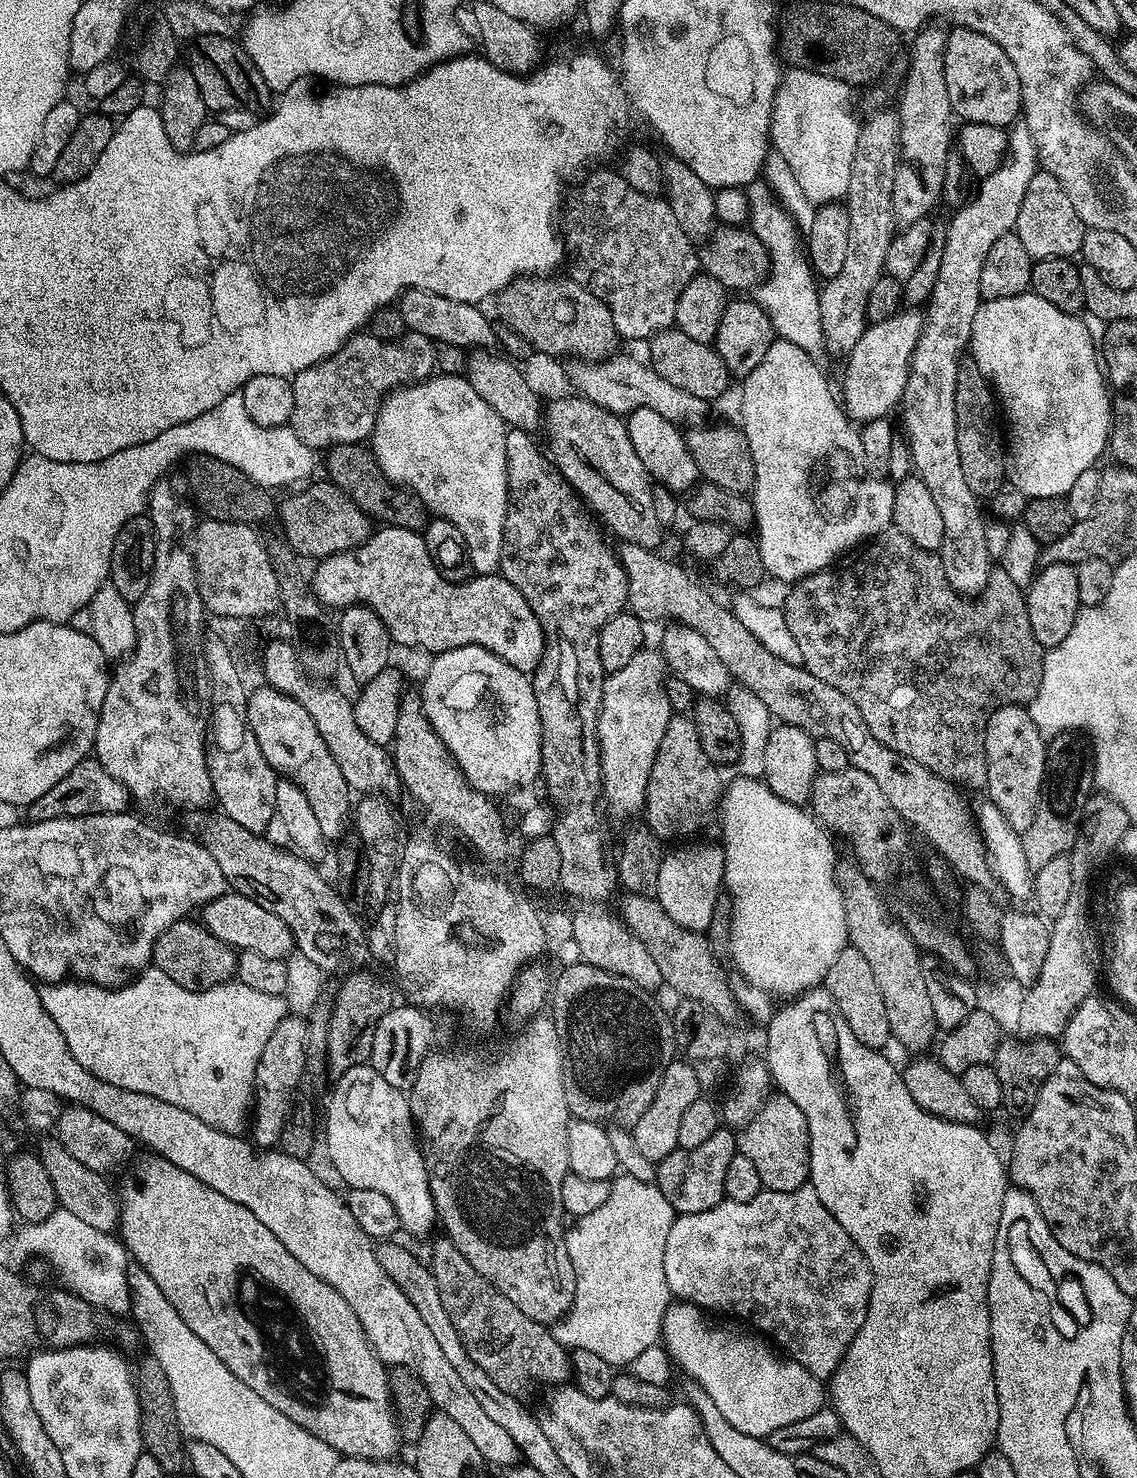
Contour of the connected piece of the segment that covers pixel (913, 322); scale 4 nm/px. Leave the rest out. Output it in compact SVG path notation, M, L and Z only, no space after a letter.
M900 310L896 315L886 318L885 321L869 323L864 329L862 338L858 338L858 346L854 346L854 350L847 353L846 360L848 365L844 368L844 396L842 392L842 407L848 413L848 419L853 422L867 422L874 419L882 419L887 417L890 412L898 408L903 401L904 391L906 390L906 378L908 377L908 367L910 366L910 358L914 354L914 350L918 346L918 338L924 329L923 315L916 310Z

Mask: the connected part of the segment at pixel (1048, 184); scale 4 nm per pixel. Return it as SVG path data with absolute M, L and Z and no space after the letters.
M1037 170L1034 178L1030 178L1030 187L1022 198L1014 229L1027 254L1032 256L1033 261L1075 257L1084 241L1085 231L1082 218L1078 218L1078 210L1074 210L1074 202L1070 202L1070 194L1062 190L1062 182L1058 182L1054 174Z

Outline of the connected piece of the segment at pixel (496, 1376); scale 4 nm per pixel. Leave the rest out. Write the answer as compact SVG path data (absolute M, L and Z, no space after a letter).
M441 1238L433 1242L430 1267L441 1292L443 1309L449 1314L454 1329L461 1336L466 1353L478 1366L486 1370L486 1374L502 1390L520 1398L524 1396L523 1392L531 1390L532 1380L541 1380L547 1386L560 1386L573 1375L569 1349L553 1338L552 1328L534 1322L534 1318L526 1318L526 1314L522 1314L522 1310L518 1310L518 1306L514 1306L514 1302L506 1298L506 1294L498 1291L489 1280L482 1278L482 1274L478 1274L478 1270L474 1270L474 1266L470 1266L470 1262L466 1262L462 1250L458 1250L452 1240Z

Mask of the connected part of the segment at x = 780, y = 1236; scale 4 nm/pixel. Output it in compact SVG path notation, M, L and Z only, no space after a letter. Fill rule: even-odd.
M811 1183L803 1184L801 1188L793 1192L765 1190L758 1194L758 1198L754 1198L750 1202L734 1202L725 1198L721 1204L710 1210L702 1210L698 1214L677 1215L670 1226L670 1234L666 1238L666 1254L662 1254L662 1270L666 1270L669 1293L677 1301L697 1304L699 1308L712 1314L729 1312L730 1315L737 1316L737 1318L732 1318L740 1322L747 1322L757 1333L763 1334L773 1345L783 1349L791 1359L797 1360L806 1370L810 1370L810 1374L814 1374L814 1378L818 1378L822 1382L831 1381L832 1375L836 1373L836 1368L854 1342L858 1330L862 1330L862 1322L866 1322L866 1310L872 1293L872 1267L868 1265L868 1260L850 1238L850 1234L846 1234L846 1230L840 1225L838 1218L834 1218L834 1214L830 1214L830 1210L826 1210L826 1206L822 1206L822 1198L818 1198Z

